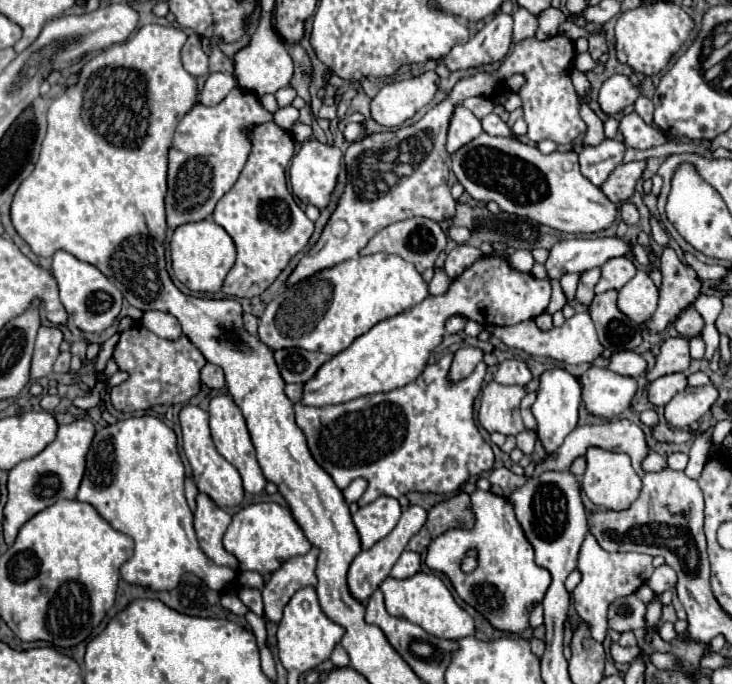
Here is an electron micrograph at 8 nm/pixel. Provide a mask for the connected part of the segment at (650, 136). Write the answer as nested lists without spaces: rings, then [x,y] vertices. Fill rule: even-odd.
[[[638,113],[624,115],[622,121],[620,121],[620,131],[622,131],[624,143],[628,147],[648,149],[648,147],[666,143],[666,135],[658,127],[646,125]]]

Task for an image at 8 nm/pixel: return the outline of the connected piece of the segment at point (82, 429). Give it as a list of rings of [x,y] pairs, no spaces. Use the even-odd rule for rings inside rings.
[[[88,419],[74,421],[68,425],[58,427],[56,439],[36,457],[26,459],[18,463],[8,473],[8,501],[4,505],[4,541],[6,545],[12,545],[20,527],[32,519],[38,511],[54,505],[58,499],[76,499],[84,465],[86,465],[86,453],[94,439],[94,425]]]

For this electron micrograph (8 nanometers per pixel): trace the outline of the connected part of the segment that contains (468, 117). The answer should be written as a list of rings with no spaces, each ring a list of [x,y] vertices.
[[[458,105],[454,111],[454,117],[450,121],[450,127],[448,127],[448,145],[446,145],[448,153],[454,155],[462,145],[470,143],[480,133],[482,133],[480,119],[476,119],[466,107]]]

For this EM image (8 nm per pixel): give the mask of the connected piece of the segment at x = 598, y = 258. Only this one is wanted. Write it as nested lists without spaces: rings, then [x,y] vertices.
[[[598,237],[598,239],[572,239],[560,241],[550,249],[546,261],[548,275],[560,279],[566,273],[582,273],[594,267],[602,267],[614,257],[626,257],[632,251],[632,243],[620,237]]]

